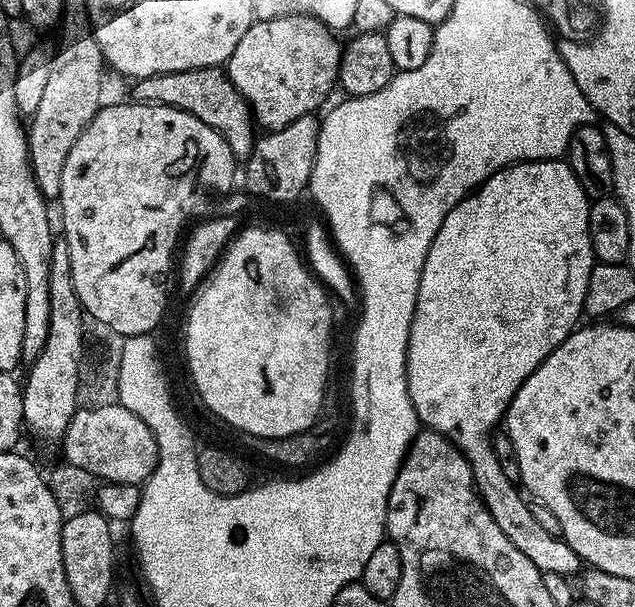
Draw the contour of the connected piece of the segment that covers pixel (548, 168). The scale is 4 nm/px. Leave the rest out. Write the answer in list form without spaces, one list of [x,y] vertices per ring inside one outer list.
[[[563,159],[528,160],[524,164],[511,164],[508,168],[495,172],[486,183],[471,192],[462,202],[458,202],[458,206],[454,206],[454,210],[450,210],[450,214],[446,214],[446,222],[442,222],[438,234],[434,234],[434,242],[430,242],[430,250],[426,254],[426,262],[422,266],[422,278],[416,295],[416,309],[410,326],[408,353],[406,354],[406,382],[410,390],[410,402],[414,402],[414,410],[418,414],[421,425],[425,429],[445,436],[466,457],[476,483],[476,493],[479,494],[480,501],[486,506],[486,510],[490,510],[490,518],[494,518],[494,522],[498,522],[502,534],[506,534],[506,538],[510,538],[510,542],[514,542],[514,546],[518,546],[518,550],[522,550],[522,554],[526,554],[526,558],[530,558],[530,562],[534,562],[534,566],[539,572],[560,575],[565,578],[572,578],[572,575],[575,577],[581,571],[580,556],[574,554],[572,547],[563,538],[552,536],[538,522],[538,518],[534,518],[532,504],[526,499],[525,493],[517,487],[514,481],[506,478],[506,474],[498,462],[498,454],[494,454],[492,449],[490,437],[497,427],[495,424],[499,420],[501,423],[505,419],[510,402],[514,398],[514,394],[518,394],[522,382],[526,382],[526,378],[530,378],[530,374],[534,374],[534,370],[538,370],[540,363],[581,323],[580,316],[582,317],[584,312],[586,286],[590,286],[590,274],[594,263],[590,230],[588,229],[589,207],[590,197],[584,193],[584,187],[578,182],[572,167]]]

